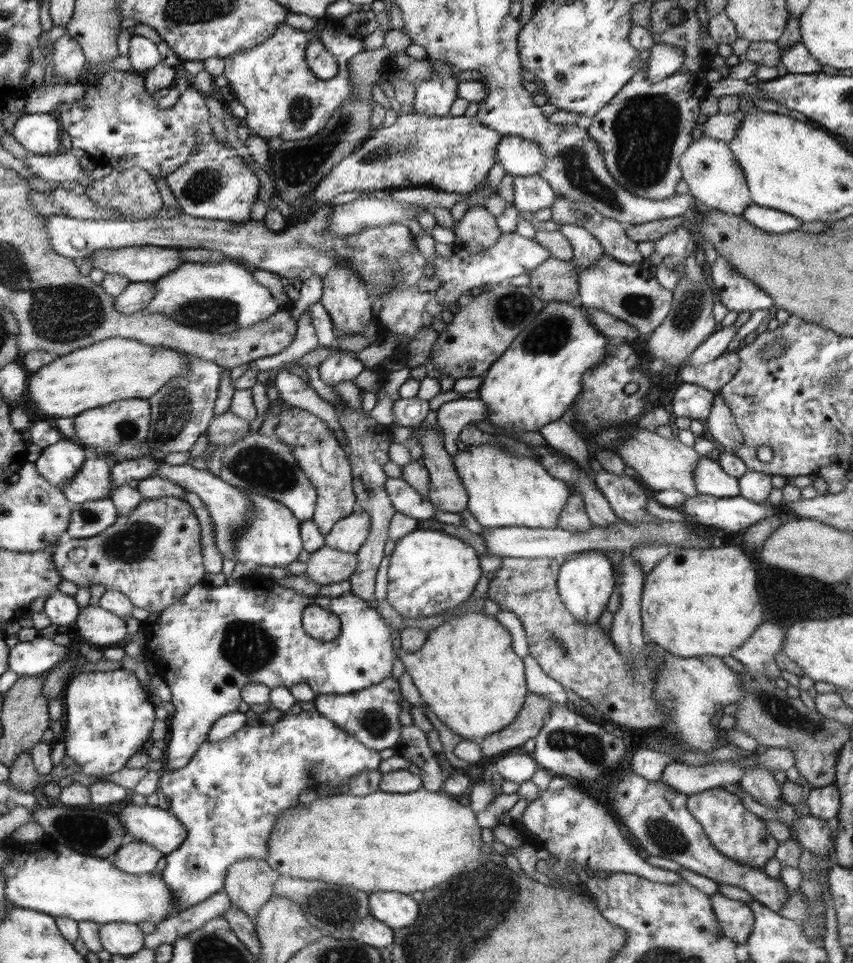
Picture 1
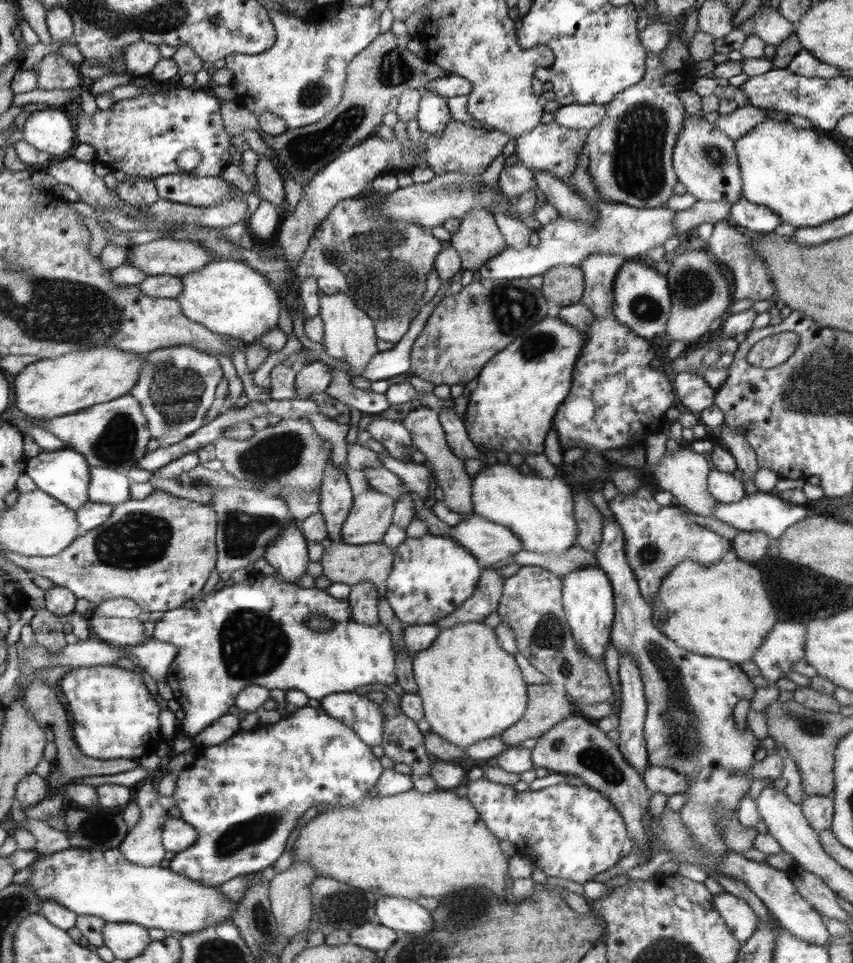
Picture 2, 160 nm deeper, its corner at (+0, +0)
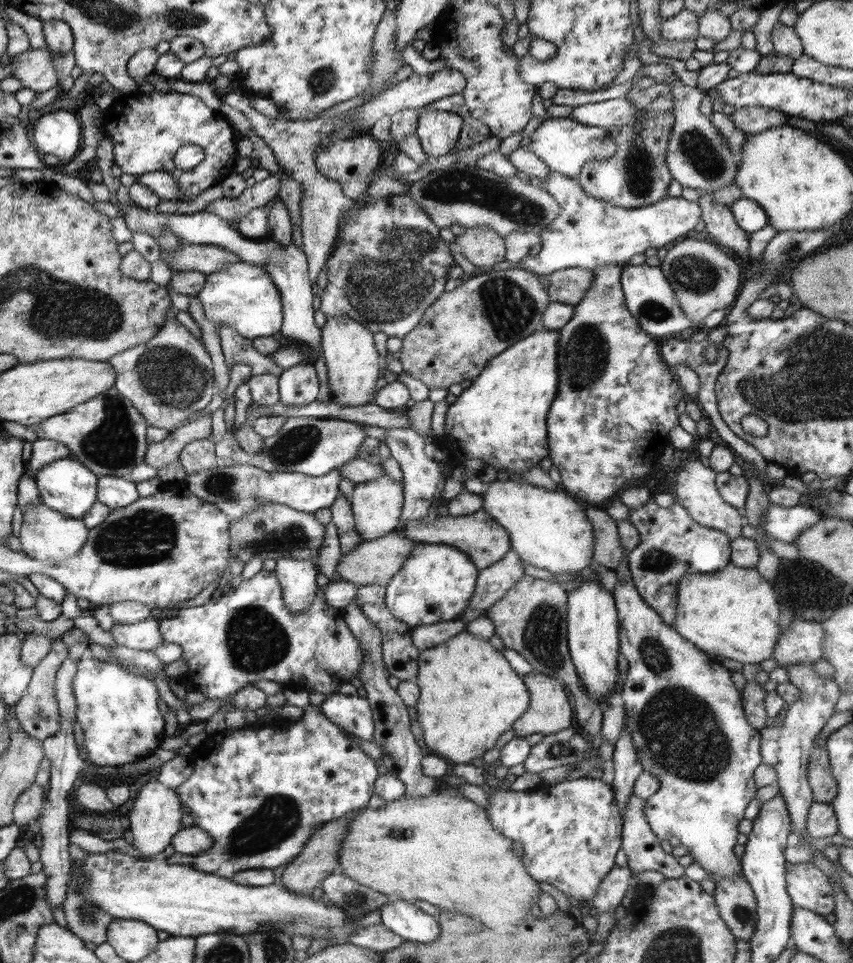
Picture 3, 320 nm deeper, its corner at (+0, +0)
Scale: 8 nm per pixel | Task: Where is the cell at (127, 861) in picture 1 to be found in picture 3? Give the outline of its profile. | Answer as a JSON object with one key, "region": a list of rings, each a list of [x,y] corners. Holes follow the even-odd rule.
{"region":[[[150,781],[146,783],[142,790],[138,792],[138,797],[132,810],[130,810],[127,819],[129,820],[129,829],[134,836],[134,847],[142,854],[158,854],[164,852],[166,846],[170,846],[174,836],[183,827],[182,802],[180,796],[176,794],[174,788],[158,782]]]}

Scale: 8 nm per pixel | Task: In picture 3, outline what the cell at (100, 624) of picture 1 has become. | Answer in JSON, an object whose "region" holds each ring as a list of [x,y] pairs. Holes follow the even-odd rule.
{"region":[[[150,618],[138,624],[115,624],[110,630],[116,643],[134,650],[154,651],[163,642],[159,619]]]}

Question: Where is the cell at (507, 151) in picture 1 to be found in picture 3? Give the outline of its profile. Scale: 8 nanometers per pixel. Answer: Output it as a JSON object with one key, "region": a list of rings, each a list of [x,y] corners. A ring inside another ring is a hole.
{"region":[[[570,117],[548,118],[532,134],[529,147],[544,161],[549,170],[577,179],[589,160],[604,160],[617,151],[615,140],[605,128],[582,124]]]}

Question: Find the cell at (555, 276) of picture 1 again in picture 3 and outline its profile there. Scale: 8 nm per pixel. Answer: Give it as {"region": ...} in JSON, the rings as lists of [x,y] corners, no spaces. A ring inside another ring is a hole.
{"region":[[[565,268],[557,270],[547,275],[550,284],[546,288],[551,301],[568,304],[576,307],[579,301],[586,296],[589,288],[592,286],[595,274],[594,271],[588,269]]]}

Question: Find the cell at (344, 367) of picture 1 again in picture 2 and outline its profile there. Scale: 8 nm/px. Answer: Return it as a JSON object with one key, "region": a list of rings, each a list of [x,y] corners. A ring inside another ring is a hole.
{"region":[[[314,361],[297,368],[295,376],[295,391],[301,399],[309,399],[315,392],[324,392],[331,381],[331,367]]]}

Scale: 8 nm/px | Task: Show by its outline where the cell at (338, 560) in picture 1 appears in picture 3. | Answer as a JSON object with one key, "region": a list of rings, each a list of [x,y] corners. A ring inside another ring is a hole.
{"region":[[[396,532],[371,541],[363,541],[352,552],[341,555],[337,564],[337,571],[342,580],[350,581],[358,587],[371,584],[386,586],[392,580],[392,577],[403,569],[402,565],[416,545],[417,543],[413,540]]]}

